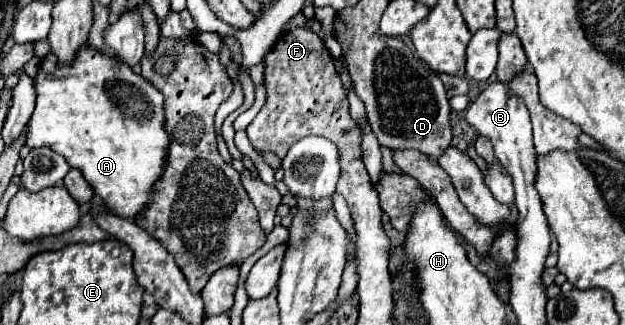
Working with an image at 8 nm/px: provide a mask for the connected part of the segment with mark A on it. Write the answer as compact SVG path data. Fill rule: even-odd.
M84 44L76 58L70 64L58 64L54 54L46 54L40 60L38 74L34 78L36 88L36 108L28 120L26 144L30 148L48 146L58 154L68 158L72 168L78 168L88 184L96 190L96 196L102 198L104 206L116 216L132 218L144 202L148 202L148 194L152 194L152 184L164 172L164 158L168 146L168 134L164 130L164 96L156 92L156 88L134 74L132 68L118 58L106 56L88 44Z

